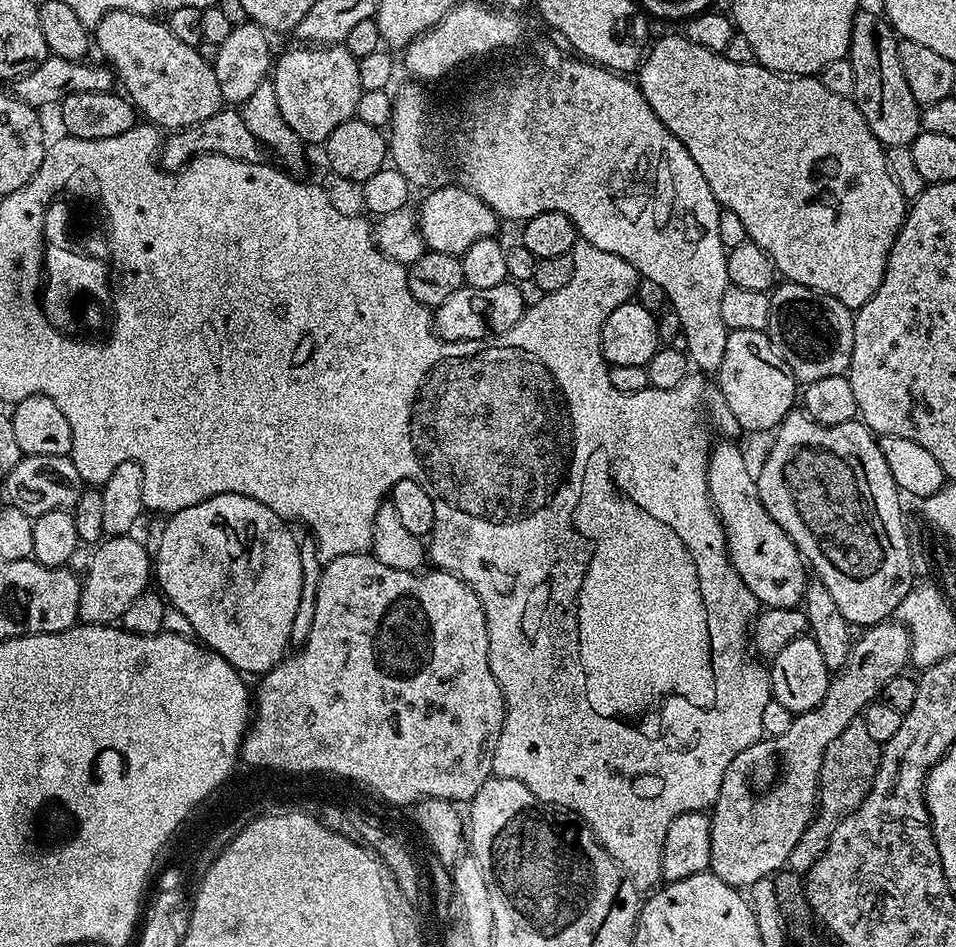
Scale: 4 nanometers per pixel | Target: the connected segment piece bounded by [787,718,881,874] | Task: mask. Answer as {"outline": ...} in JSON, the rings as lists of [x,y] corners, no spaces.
{"outline":[[[857,718],[830,742],[824,752],[822,766],[820,767],[820,782],[818,785],[818,815],[808,825],[808,829],[798,838],[794,850],[790,854],[787,867],[797,874],[807,873],[817,856],[820,855],[830,833],[832,825],[842,817],[853,812],[866,798],[880,761],[881,745],[870,738],[866,731],[863,719]]]}

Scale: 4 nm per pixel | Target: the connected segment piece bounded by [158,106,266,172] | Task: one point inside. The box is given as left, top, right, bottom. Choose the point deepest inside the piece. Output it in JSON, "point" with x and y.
{"point":[225,133]}

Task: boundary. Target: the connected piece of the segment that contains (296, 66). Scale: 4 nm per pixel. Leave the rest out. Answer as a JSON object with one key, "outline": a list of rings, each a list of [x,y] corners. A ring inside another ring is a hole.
{"outline":[[[343,43],[331,46],[296,46],[275,57],[274,75],[271,77],[274,94],[278,94],[278,108],[290,130],[298,134],[305,145],[323,145],[342,126],[342,122],[356,115],[360,83],[358,59],[350,55]]]}

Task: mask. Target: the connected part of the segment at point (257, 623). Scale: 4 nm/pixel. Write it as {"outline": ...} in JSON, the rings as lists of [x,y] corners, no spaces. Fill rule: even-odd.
{"outline":[[[233,492],[210,496],[194,506],[186,506],[171,513],[167,520],[156,552],[154,548],[154,580],[160,583],[158,588],[165,601],[182,610],[199,643],[226,658],[237,672],[269,672],[289,651],[294,614],[302,595],[298,536],[288,529],[291,527],[284,517],[274,514],[274,510],[254,498]]]}

